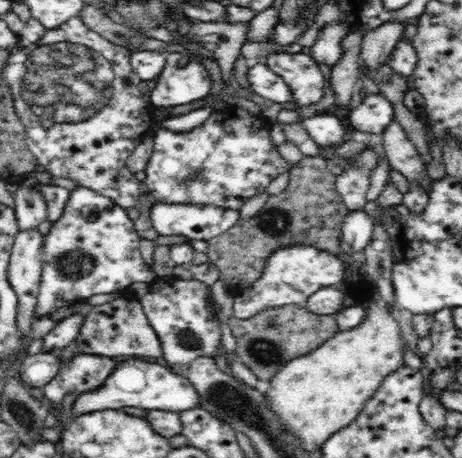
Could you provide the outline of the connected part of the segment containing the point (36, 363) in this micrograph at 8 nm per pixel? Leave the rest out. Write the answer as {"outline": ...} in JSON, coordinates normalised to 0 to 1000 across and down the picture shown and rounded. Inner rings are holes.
{"outline":[[[100,769],[61,775],[39,797],[35,817],[58,843],[89,847],[126,817],[130,779]]]}

